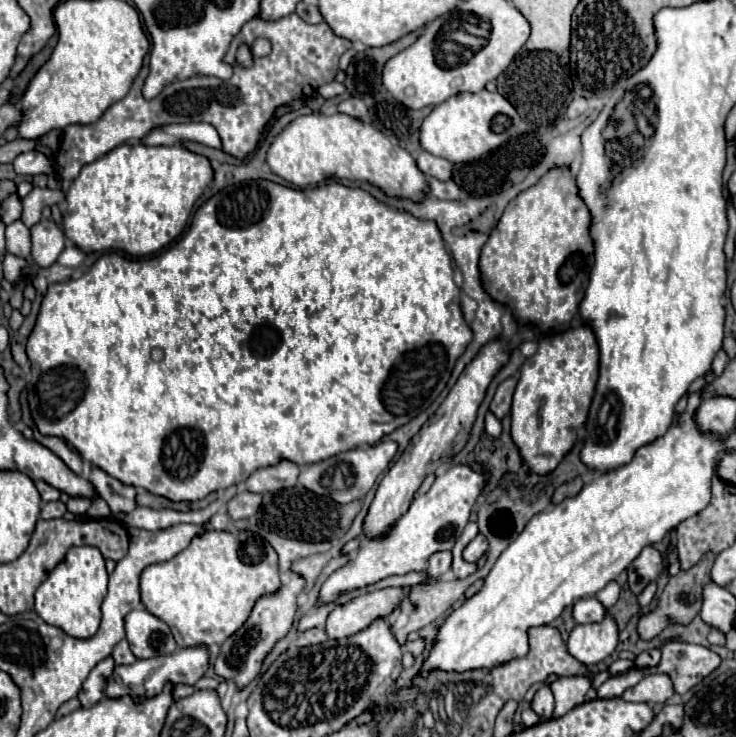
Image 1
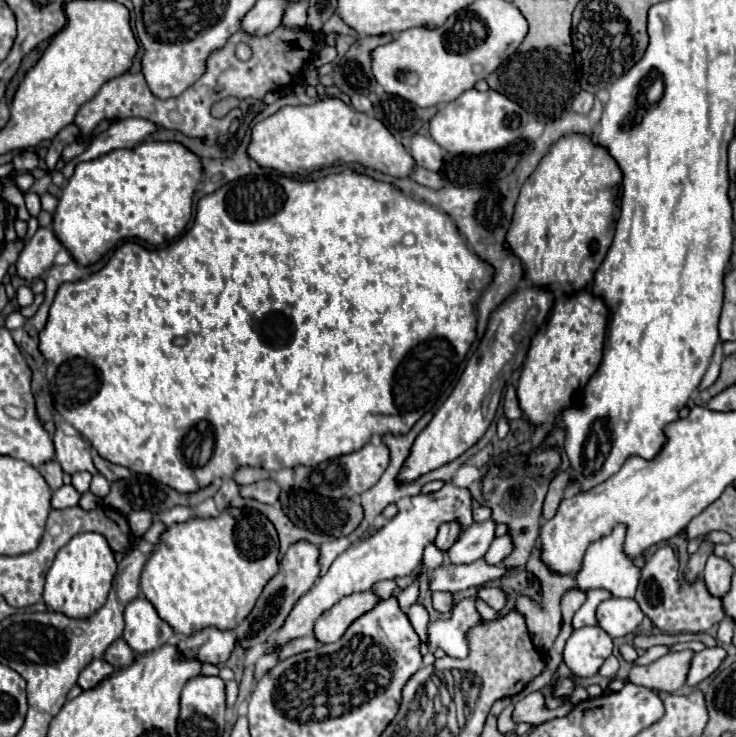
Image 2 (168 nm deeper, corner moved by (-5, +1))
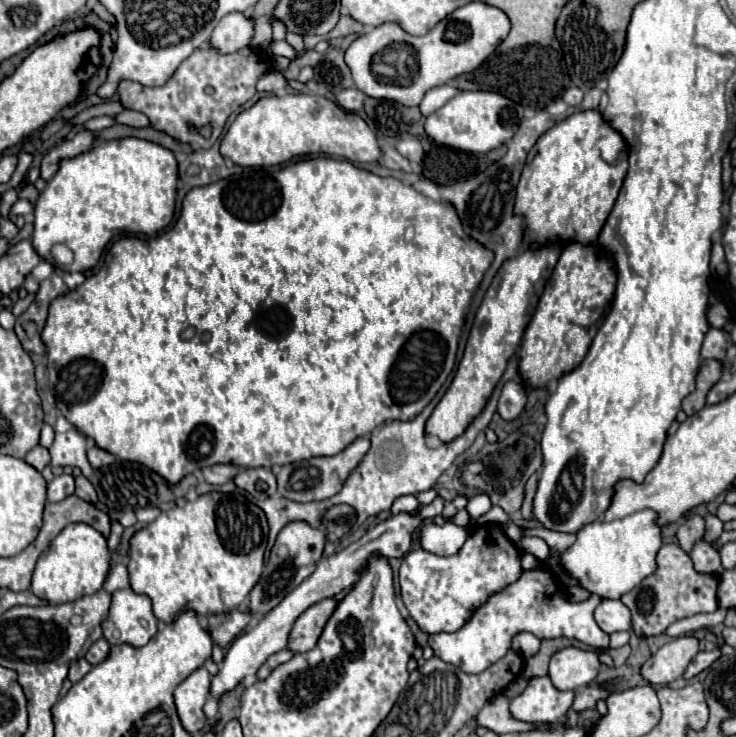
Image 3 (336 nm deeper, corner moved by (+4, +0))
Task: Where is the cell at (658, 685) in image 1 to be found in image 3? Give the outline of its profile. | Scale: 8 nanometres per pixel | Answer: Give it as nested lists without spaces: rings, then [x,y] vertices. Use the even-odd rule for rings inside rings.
[[[683,635],[671,639],[663,645],[641,669],[643,677],[653,685],[669,685],[671,681],[679,679],[689,661],[699,653],[699,639],[693,635]]]

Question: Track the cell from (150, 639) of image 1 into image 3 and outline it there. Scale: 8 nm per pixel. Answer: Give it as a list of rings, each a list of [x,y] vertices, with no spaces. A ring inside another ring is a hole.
[[[119,589],[111,597],[109,617],[101,623],[109,645],[129,643],[145,645],[157,633],[157,619],[151,609],[151,599],[133,589]]]

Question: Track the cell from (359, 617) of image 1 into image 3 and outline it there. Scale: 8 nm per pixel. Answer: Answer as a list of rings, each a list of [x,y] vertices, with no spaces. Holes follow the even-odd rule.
[[[323,599],[315,605],[311,605],[307,611],[303,611],[297,621],[293,623],[293,629],[289,633],[287,649],[293,653],[305,653],[317,645],[317,637],[321,635],[321,629],[325,627],[325,621],[329,619],[329,613],[333,613],[337,601],[335,599]]]

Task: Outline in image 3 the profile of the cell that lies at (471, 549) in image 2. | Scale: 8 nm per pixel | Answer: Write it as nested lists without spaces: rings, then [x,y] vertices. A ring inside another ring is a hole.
[[[423,523],[419,527],[419,543],[425,551],[435,555],[453,555],[469,537],[467,527],[457,527],[453,523],[437,525],[437,523]]]

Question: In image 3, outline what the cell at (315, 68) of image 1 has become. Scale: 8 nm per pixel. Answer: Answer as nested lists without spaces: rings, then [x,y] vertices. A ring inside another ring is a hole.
[[[245,47],[235,55],[213,53],[213,49],[197,49],[193,51],[177,69],[177,73],[163,87],[143,87],[137,83],[123,81],[119,89],[119,97],[125,107],[145,113],[151,119],[151,125],[157,131],[163,131],[183,143],[199,145],[209,149],[223,133],[223,125],[231,111],[235,111],[235,101],[247,101],[255,95],[255,83],[261,75],[269,71],[269,65],[259,63],[257,53]],[[187,123],[195,123],[197,127],[209,125],[211,137],[205,139],[187,129]]]

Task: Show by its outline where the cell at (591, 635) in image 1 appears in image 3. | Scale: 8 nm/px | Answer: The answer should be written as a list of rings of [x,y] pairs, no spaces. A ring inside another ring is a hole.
[[[567,647],[551,657],[549,679],[559,691],[577,691],[595,681],[599,667],[597,653]]]

